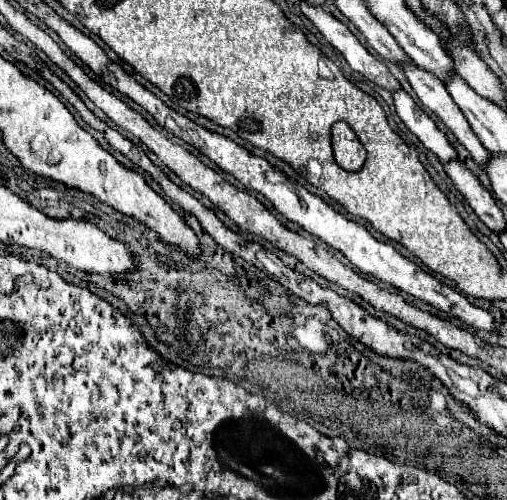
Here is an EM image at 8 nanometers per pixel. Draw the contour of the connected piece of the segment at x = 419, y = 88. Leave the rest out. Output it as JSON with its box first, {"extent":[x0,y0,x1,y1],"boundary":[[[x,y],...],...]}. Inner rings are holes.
{"extent":[404,64,488,166],"boundary":[[[416,64],[404,68],[404,74],[412,90],[420,98],[420,102],[426,108],[430,108],[454,132],[458,142],[472,154],[474,162],[482,166],[484,160],[488,160],[488,150],[480,144],[480,138],[472,132],[470,124],[464,120],[464,114],[460,112],[460,108],[452,104],[452,96],[448,96],[448,90],[444,88],[444,84],[436,76],[418,68]]]}

